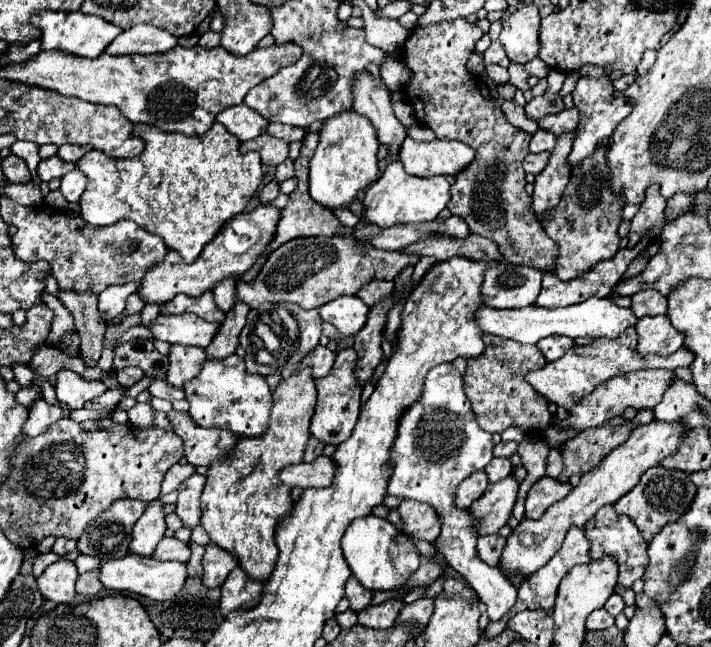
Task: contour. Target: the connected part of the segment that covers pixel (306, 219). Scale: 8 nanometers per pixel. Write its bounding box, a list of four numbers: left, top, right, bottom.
[268,133,352,253]

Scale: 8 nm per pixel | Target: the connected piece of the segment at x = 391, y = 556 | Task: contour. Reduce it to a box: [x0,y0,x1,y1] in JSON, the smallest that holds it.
[342,515,420,591]

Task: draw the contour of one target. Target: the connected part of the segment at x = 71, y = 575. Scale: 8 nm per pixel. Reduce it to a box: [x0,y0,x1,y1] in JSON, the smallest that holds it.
[38,559,78,603]

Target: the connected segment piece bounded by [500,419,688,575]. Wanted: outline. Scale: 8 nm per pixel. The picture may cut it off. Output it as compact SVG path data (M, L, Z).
M652 419L648 425L636 427L624 445L616 447L596 469L582 475L580 485L574 487L562 501L554 503L538 521L522 519L518 523L504 547L500 559L502 569L522 575L532 575L534 571L538 571L560 549L564 535L572 525L584 527L602 505L614 505L620 497L632 491L638 485L644 471L648 471L650 467L658 467L662 457L670 457L680 447L680 441L686 433L688 429L684 429L684 425L668 425L666 421L656 419Z

